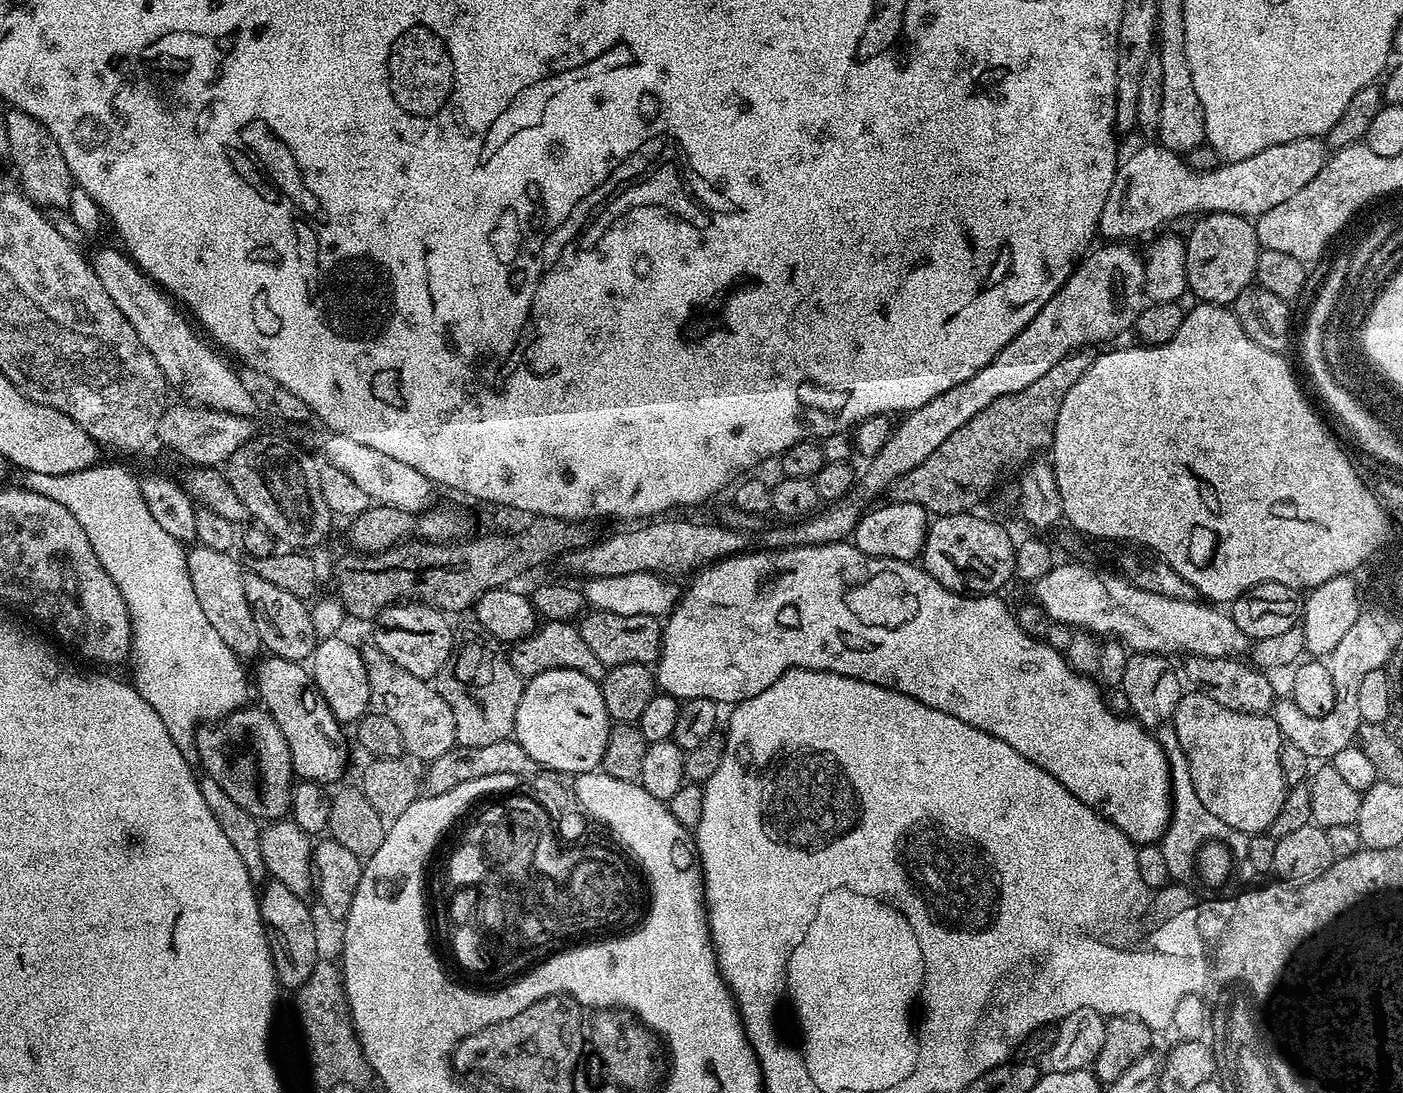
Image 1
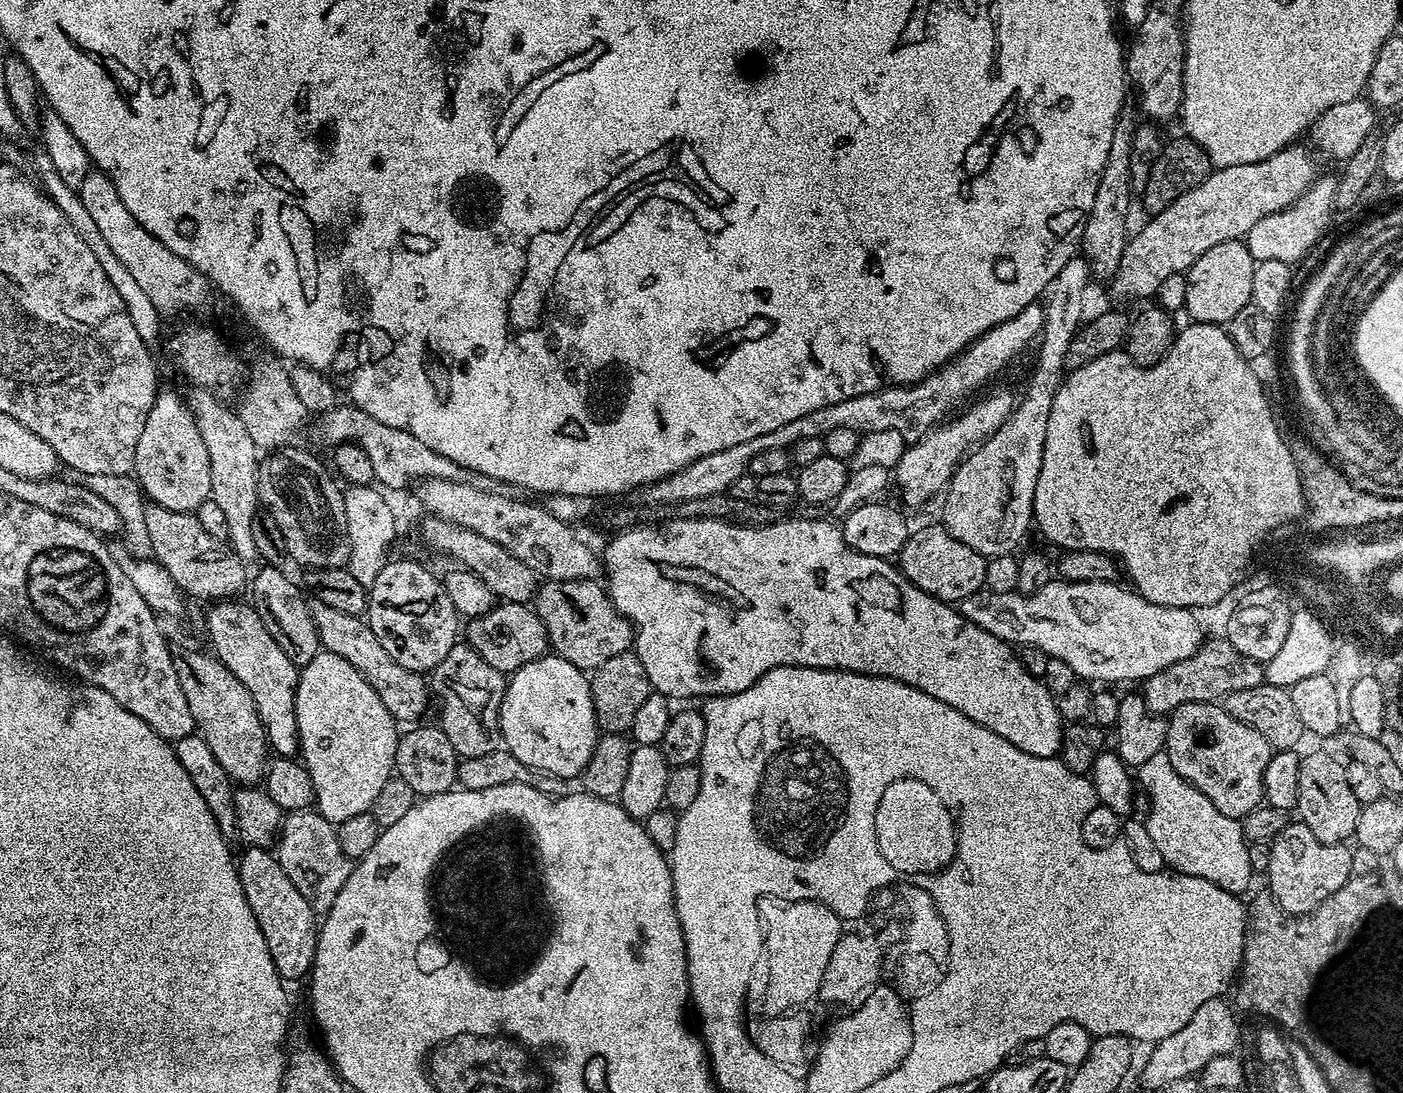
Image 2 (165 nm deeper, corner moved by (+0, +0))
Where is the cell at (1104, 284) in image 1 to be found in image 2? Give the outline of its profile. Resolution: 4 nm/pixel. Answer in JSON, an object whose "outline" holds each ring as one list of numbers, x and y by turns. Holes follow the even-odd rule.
{"outline":[[1289,146,1278,150,1270,158,1266,158,1262,162,1250,162,1242,166,1226,166,1225,168,1216,168,1211,171,1209,176,1198,186,1192,190,1186,190,1181,197,1174,199,1170,206,1166,206,1160,213,1153,215,1148,221,1149,224,1137,234,1127,241,1124,253,1122,254,1121,264,1117,268,1116,275,1110,280,1112,292,1120,300,1144,300,1155,297,1156,291,1162,286,1162,282,1166,282,1166,278,1170,278,1170,274,1178,274,1179,272,1187,273,1190,266,1194,266,1194,262,1198,262,1198,258,1202,258,1202,254,1206,254,1206,250,1210,250,1210,246,1218,246,1218,242,1230,242,1247,237,1250,226,1255,226,1262,218,1266,218,1268,214,1278,214,1278,210,1286,210,1298,198,1302,198,1302,194,1307,188,1311,188,1318,179,1318,171,1316,172,1316,164,1312,161,1312,156,1308,152,1303,152,1297,146]]}

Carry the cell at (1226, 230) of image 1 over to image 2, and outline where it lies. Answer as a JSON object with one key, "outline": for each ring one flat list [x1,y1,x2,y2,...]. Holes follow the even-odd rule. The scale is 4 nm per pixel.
{"outline":[[1243,239,1230,242,1218,242,1218,246,1210,246,1194,266,1190,266,1186,273,1186,302,1184,307,1190,312,1190,318,1197,324,1219,324,1226,326,1242,310,1251,304,1252,291,1250,285,1254,283,1254,266,1256,259,1250,254,1247,243]]}

